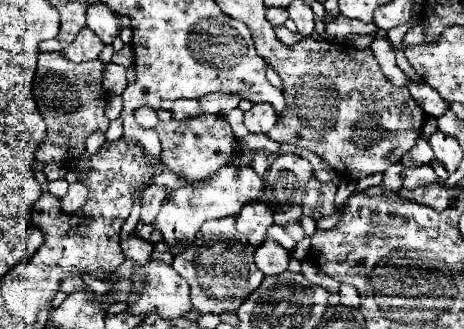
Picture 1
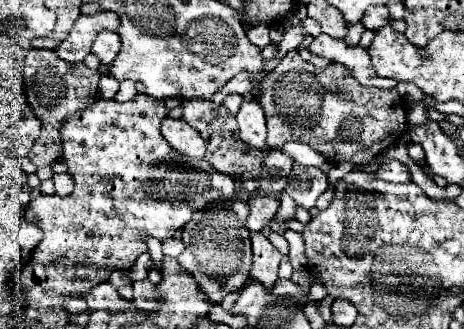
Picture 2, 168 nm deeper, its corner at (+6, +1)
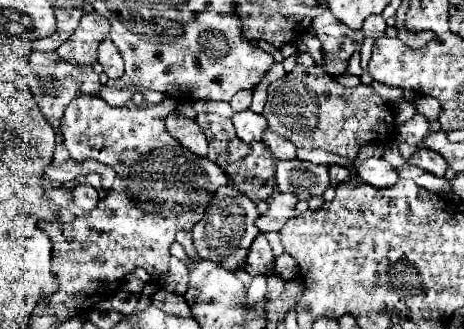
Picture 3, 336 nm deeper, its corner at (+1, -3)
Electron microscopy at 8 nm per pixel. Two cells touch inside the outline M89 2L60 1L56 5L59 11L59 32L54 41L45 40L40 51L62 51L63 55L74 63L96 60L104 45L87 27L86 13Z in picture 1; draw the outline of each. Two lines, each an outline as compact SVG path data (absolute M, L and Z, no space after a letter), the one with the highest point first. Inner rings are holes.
M60 1L56 5L59 11L59 32L54 41L45 40L40 45L40 51L62 51L69 42L76 38L82 28L87 27L86 13L89 2L86 1Z
M84 27L80 33L77 33L76 38L73 38L73 41L69 42L69 45L63 49L63 55L69 61L82 63L96 60L99 53L103 51L102 49L104 49L104 45L96 33L88 27Z

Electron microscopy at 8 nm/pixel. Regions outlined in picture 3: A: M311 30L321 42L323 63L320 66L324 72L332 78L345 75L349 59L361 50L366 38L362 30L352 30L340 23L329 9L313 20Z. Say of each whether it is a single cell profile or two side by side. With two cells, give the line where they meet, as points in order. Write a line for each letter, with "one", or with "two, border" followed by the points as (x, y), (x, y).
A: one

